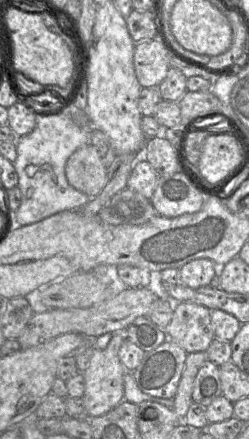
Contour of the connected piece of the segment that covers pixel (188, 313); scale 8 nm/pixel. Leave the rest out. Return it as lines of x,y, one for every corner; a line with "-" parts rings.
176,302
165,332
187,353
205,352
215,338
210,309
193,302

